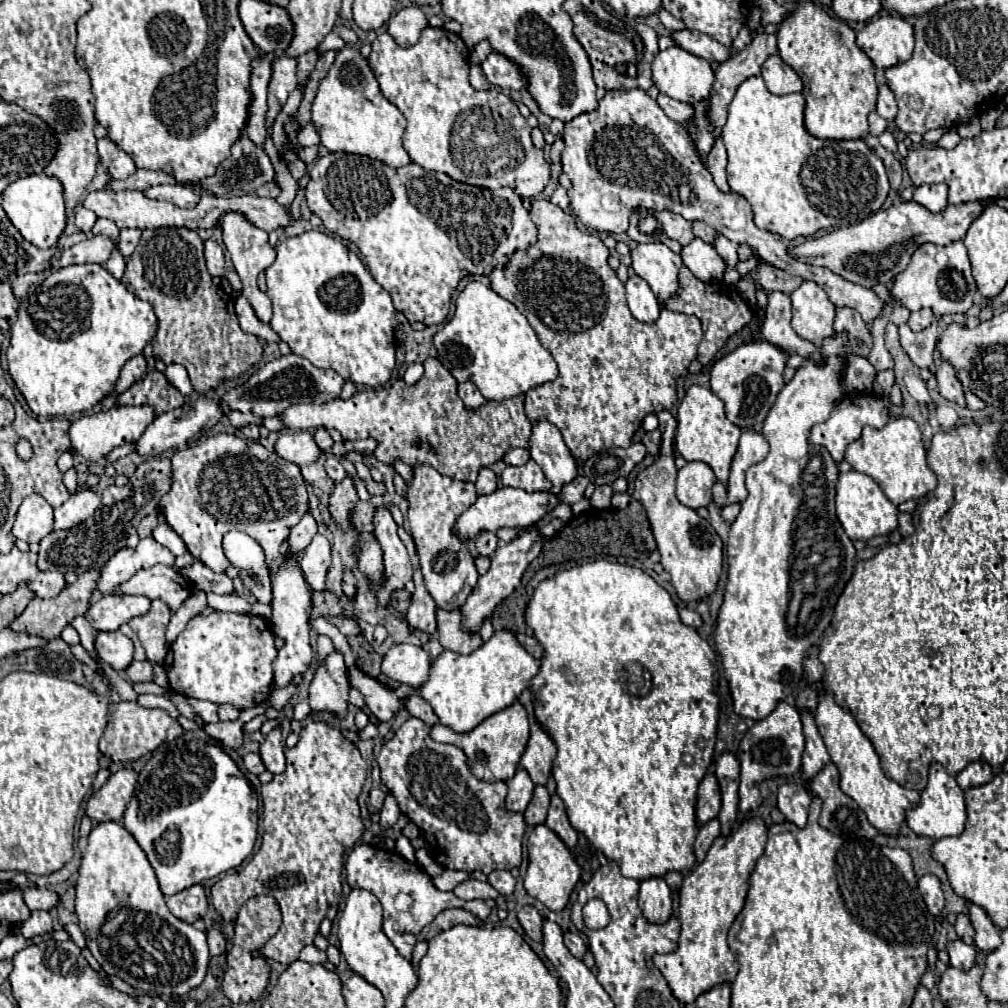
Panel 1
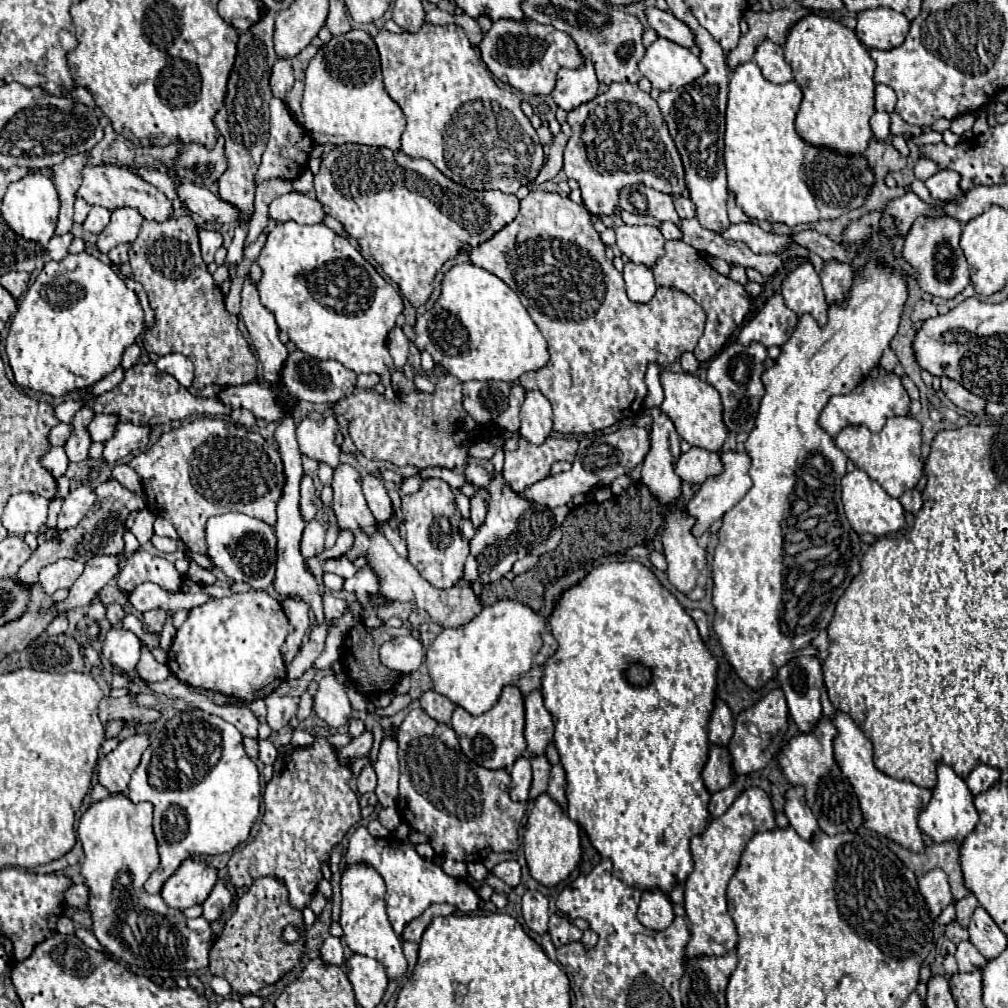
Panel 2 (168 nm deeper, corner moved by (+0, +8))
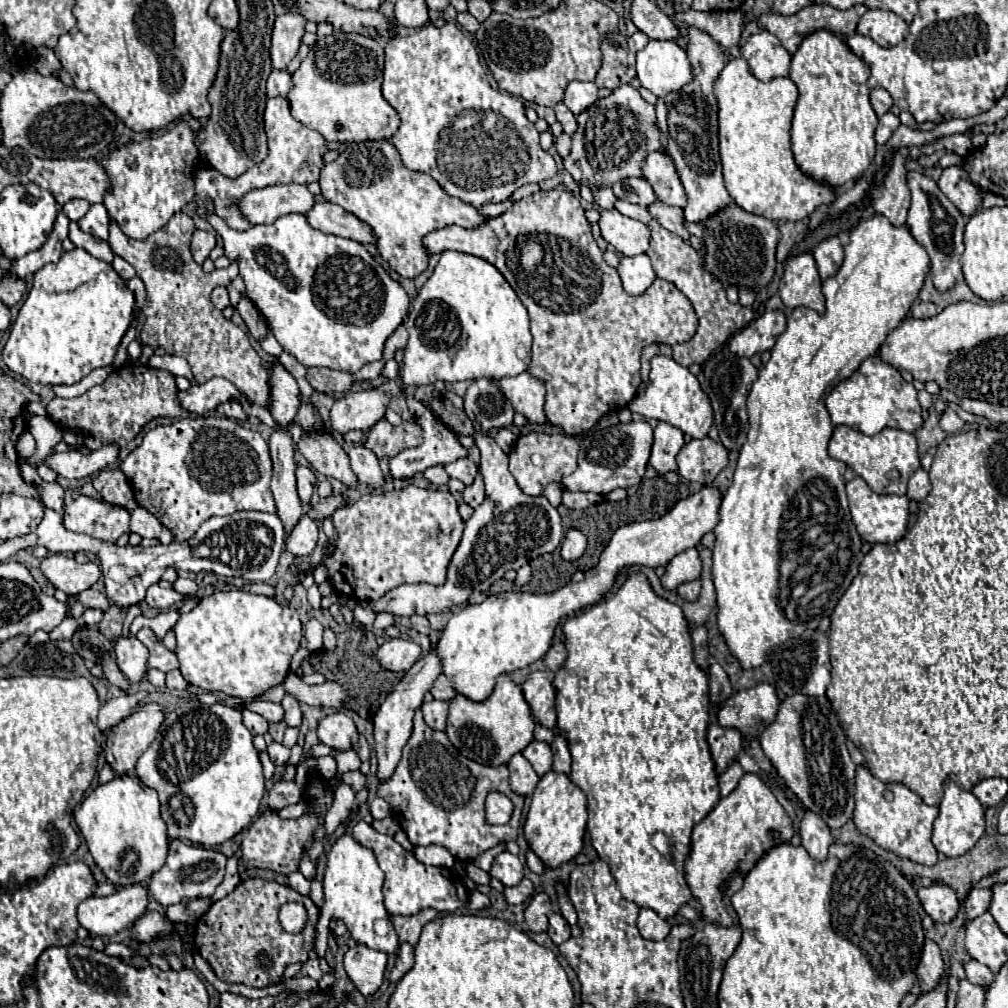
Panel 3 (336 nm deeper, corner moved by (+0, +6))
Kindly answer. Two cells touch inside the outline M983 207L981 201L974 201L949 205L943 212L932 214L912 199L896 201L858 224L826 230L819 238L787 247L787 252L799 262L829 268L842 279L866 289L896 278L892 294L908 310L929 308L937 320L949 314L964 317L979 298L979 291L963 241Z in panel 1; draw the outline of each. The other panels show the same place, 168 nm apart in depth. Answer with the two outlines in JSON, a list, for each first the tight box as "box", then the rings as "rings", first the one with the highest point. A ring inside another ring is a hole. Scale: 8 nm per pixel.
[{"box":[787,199,983,289],"rings":[[[912,199],[908,202],[896,201],[889,208],[878,210],[858,224],[826,230],[819,238],[787,247],[787,252],[799,262],[829,268],[848,282],[873,289],[876,284],[888,284],[900,272],[905,272],[911,256],[922,244],[947,246],[953,242],[964,241],[968,228],[982,213],[983,207],[981,201],[974,201],[956,206],[949,205],[943,212],[932,214]]]},{"box":[891,241,979,320],"rings":[[[963,241],[953,242],[947,246],[922,244],[911,256],[906,271],[896,276],[891,291],[899,304],[906,306],[908,310],[929,308],[937,320],[949,314],[959,314],[964,317],[965,312],[968,312],[979,298],[968,251]]]}]

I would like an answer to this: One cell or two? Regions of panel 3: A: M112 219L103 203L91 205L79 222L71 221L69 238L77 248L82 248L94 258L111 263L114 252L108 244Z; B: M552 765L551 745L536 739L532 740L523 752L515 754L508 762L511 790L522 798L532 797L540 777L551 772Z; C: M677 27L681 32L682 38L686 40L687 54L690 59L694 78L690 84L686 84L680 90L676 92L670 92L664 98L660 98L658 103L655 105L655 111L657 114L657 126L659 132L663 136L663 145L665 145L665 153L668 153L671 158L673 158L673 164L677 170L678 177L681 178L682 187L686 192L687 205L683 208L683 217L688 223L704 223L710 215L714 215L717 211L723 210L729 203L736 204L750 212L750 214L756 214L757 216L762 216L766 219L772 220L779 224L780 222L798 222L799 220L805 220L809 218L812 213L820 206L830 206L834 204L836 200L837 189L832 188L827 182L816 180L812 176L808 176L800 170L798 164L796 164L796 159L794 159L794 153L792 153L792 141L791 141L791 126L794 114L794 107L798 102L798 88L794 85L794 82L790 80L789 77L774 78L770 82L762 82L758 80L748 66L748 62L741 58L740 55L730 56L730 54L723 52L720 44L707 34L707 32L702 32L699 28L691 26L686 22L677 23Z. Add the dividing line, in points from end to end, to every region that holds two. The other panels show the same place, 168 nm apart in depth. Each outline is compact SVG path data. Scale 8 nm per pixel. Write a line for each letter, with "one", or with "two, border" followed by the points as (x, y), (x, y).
A: two, border (78, 223), (77, 225), (83, 231), (107, 241)
B: two, border (521, 753), (530, 765), (539, 777)
C: two, border (730, 56), (713, 83), (713, 93), (718, 107), (717, 135), (722, 178), (733, 202)

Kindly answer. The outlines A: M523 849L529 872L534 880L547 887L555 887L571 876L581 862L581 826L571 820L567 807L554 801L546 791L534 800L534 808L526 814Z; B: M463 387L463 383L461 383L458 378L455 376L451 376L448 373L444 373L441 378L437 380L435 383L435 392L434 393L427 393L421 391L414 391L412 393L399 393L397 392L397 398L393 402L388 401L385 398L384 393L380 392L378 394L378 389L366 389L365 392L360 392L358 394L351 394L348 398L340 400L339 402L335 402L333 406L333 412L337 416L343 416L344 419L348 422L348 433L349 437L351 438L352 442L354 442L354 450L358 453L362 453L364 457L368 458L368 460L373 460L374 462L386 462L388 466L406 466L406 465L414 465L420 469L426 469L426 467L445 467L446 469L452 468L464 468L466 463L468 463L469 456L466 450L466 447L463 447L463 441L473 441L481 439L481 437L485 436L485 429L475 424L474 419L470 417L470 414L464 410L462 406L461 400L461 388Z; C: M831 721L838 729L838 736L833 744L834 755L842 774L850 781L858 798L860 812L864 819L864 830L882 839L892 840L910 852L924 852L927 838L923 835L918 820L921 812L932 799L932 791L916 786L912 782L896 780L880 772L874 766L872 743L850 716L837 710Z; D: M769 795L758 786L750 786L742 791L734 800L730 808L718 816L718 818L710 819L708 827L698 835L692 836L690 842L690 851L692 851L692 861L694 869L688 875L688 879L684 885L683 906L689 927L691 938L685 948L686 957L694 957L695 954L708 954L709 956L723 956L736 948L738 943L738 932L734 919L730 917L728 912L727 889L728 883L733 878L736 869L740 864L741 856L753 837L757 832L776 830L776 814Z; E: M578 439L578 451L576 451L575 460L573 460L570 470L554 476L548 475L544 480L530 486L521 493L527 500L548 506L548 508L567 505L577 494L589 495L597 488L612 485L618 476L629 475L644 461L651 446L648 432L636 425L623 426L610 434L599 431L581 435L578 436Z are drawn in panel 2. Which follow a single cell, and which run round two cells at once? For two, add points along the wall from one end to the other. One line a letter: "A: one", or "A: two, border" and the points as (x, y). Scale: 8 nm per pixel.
A: one
B: one
C: one
D: one
E: one

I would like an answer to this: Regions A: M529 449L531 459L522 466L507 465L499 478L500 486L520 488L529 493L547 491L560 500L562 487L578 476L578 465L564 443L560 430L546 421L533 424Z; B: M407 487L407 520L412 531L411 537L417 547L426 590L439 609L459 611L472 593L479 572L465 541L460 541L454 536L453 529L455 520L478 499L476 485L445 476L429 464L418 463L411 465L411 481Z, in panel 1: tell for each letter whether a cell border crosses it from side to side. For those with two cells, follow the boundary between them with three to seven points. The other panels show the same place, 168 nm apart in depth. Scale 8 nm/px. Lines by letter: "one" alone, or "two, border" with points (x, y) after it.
A: two, border (531, 459), (539, 466), (549, 482), (550, 486), (547, 491)
B: one

